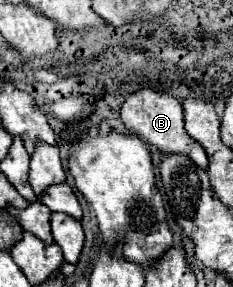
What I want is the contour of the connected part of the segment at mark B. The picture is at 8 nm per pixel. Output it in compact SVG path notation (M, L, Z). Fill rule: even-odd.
M142 88L122 104L120 118L132 134L142 138L146 144L156 146L160 152L164 152L164 154L184 154L198 168L202 168L202 170L208 168L208 156L206 156L204 148L200 148L200 144L196 144L196 140L192 140L184 130L184 110L182 110L182 102L178 102L176 98L172 98L168 94L154 92L152 88Z

